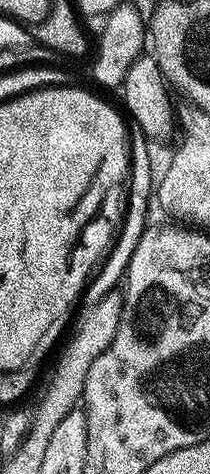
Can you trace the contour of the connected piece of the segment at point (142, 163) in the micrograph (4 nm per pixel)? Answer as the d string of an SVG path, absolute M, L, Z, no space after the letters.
M129 120L127 126L128 144L130 146L130 180L126 185L126 212L123 214L122 224L118 229L120 238L117 239L112 254L105 261L102 261L102 264L95 270L94 276L87 282L86 288L83 290L82 305L85 310L94 307L94 303L98 303L98 299L102 299L107 293L113 292L123 282L128 272L130 259L134 255L134 247L146 228L144 216L148 213L148 200L151 202L154 197L150 185L149 152L146 151L148 137L142 131L138 122Z

